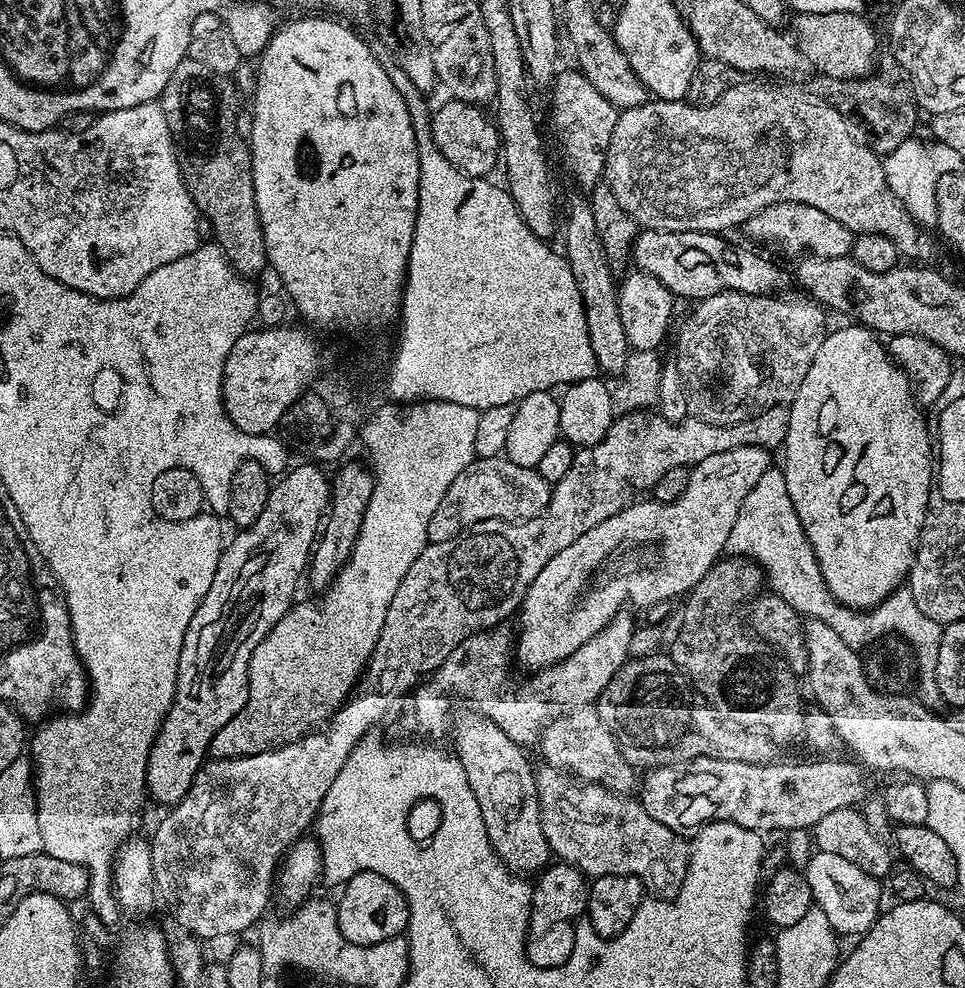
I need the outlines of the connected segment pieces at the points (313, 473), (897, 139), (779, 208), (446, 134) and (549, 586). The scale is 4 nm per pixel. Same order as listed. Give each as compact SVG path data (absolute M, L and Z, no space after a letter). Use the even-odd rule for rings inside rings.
M315 463L300 464L289 467L279 477L280 480L271 485L266 498L266 506L262 514L258 514L258 522L248 528L239 529L236 540L229 539L223 545L220 561L214 570L214 582L210 582L210 590L206 590L206 598L194 610L194 618L190 618L190 626L184 639L184 655L178 662L176 675L176 692L172 696L172 705L164 720L160 723L160 732L148 755L148 791L163 806L171 806L186 798L190 786L196 777L196 771L205 763L209 755L212 739L220 724L220 660L246 660L251 662L256 647L278 626L278 622L292 609L297 599L296 587L305 575L310 563L312 549L322 528L322 514L330 508L330 480Z
M873 74L862 80L853 80L847 85L848 100L856 107L855 115L863 131L870 137L872 149L883 158L889 156L902 142L913 139L916 128L918 105L912 95L912 86L907 79L891 80L888 76Z
M782 202L771 204L754 213L750 219L742 225L756 240L769 240L777 244L784 252L800 252L799 254L811 254L813 256L825 256L826 258L842 258L849 255L852 250L854 234L838 218L830 218L822 210L814 210L809 204L798 202Z
M455 98L445 99L445 104L440 109L433 111L430 116L430 127L434 146L455 168L467 176L489 175L492 167L497 167L501 159L500 134L496 130L493 117L488 116L479 104L467 104Z
M758 446L722 450L722 454L714 454L706 458L706 462L698 462L689 471L686 490L682 490L674 502L662 504L655 498L649 498L641 504L629 503L618 514L606 518L606 522L598 522L594 530L586 530L586 534L570 542L566 550L558 550L558 554L542 566L538 578L534 578L520 602L520 633L514 636L515 663L520 663L527 670L550 668L601 632L623 609L620 608L623 604L648 608L659 600L672 600L675 596L683 597L691 592L693 586L725 555L734 518L738 518L738 510L746 494L758 486L758 478L773 467L772 456L769 449Z

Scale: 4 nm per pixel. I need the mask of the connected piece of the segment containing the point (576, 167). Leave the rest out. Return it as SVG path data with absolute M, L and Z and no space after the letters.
M579 70L555 73L551 81L552 88L552 136L560 147L560 156L572 176L585 190L591 190L601 183L604 174L604 163L610 146L610 134L614 134L618 110Z

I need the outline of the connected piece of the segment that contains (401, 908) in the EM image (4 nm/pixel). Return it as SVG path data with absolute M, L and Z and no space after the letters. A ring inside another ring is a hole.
M359 872L344 881L339 889L340 900L335 901L337 926L347 943L358 946L370 946L401 935L408 927L408 903L403 894L394 886L394 882L386 882L382 874Z

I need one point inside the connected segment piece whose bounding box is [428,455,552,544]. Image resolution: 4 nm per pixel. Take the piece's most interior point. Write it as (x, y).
(492, 489)

